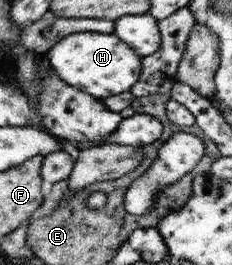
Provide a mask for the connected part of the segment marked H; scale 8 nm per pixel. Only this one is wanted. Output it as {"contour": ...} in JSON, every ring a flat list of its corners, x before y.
{"contour":[[72,33,46,54,62,81,100,100,130,91,141,74,141,56,113,33]]}

